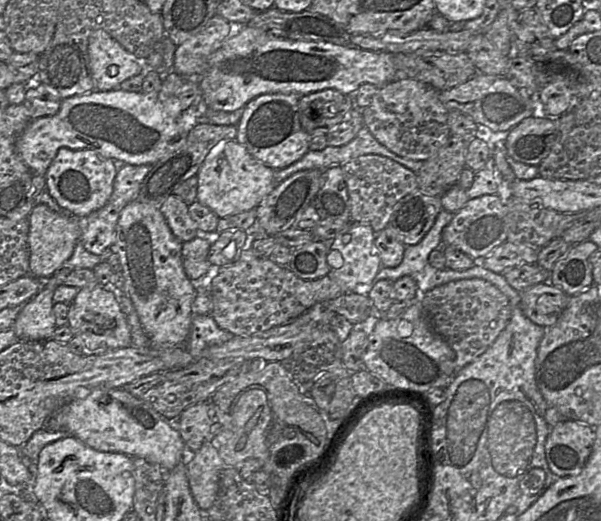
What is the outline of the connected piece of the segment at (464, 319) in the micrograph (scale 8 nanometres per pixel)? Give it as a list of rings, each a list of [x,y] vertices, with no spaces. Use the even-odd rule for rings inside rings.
[[[478,278],[437,286],[421,295],[421,303],[431,329],[455,352],[456,374],[493,344],[511,314],[507,297],[491,283]]]

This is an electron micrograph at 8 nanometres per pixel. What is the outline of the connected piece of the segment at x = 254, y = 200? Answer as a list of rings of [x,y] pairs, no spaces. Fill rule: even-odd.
[[[236,139],[220,141],[212,148],[200,167],[197,177],[197,201],[213,210],[219,218],[256,209],[277,185],[274,170],[252,156]],[[221,146],[223,146],[222,152],[219,151]]]

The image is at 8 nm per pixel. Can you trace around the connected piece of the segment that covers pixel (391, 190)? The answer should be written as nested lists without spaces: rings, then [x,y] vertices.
[[[361,155],[350,160],[341,168],[350,202],[351,222],[369,225],[375,233],[388,226],[394,206],[417,189],[417,174],[385,156]]]

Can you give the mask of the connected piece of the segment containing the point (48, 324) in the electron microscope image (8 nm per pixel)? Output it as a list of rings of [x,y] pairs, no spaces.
[[[61,268],[52,277],[43,281],[42,290],[27,301],[19,312],[13,329],[20,340],[51,339],[56,329],[53,312],[53,294],[55,289],[63,285],[64,279],[72,269]]]

